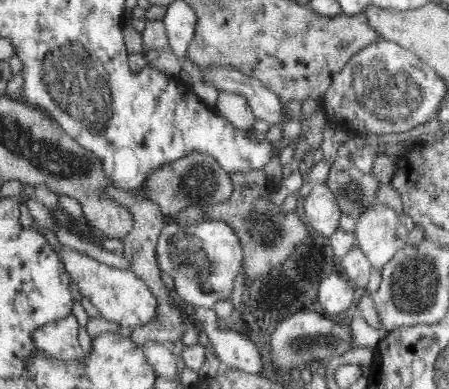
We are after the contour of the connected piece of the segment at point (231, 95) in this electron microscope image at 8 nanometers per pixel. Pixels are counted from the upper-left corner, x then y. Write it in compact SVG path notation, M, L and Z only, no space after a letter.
M218 91L216 110L243 133L254 128L254 113L248 101L237 92Z

